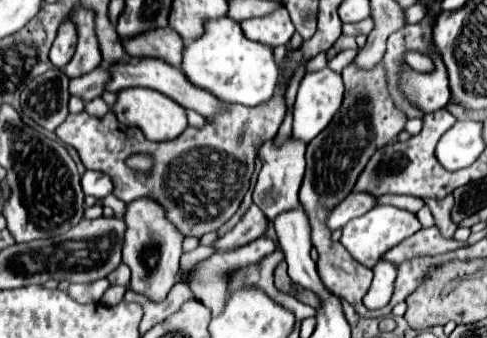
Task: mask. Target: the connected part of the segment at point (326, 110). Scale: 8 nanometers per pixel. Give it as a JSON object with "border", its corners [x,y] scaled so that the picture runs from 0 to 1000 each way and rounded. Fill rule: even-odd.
{"border":[[[676,198],[659,210],[626,216],[610,269],[610,299],[606,299],[606,328],[602,328],[602,405],[622,423],[634,423],[639,411],[647,411],[692,334],[700,311],[700,287],[704,287],[704,234],[696,216],[688,216]]]}

